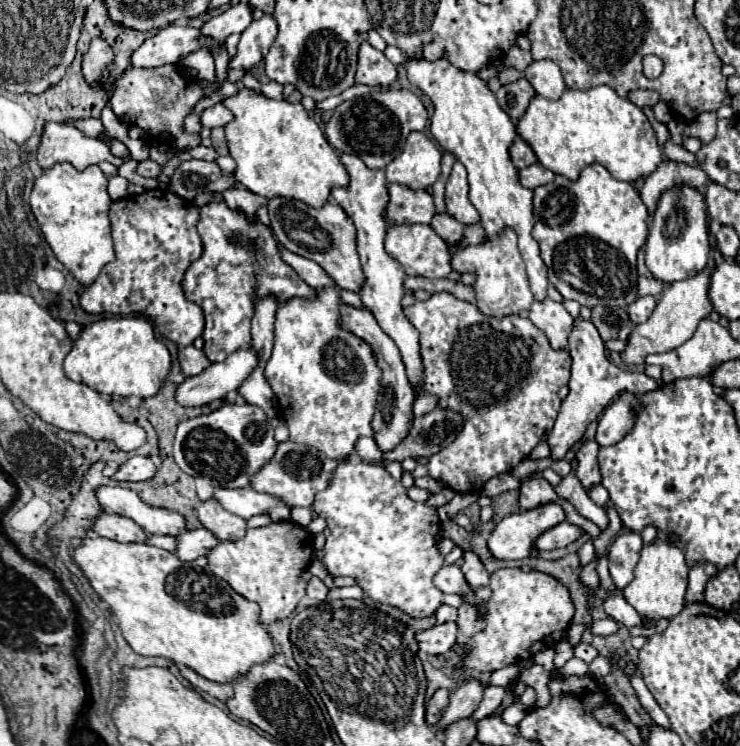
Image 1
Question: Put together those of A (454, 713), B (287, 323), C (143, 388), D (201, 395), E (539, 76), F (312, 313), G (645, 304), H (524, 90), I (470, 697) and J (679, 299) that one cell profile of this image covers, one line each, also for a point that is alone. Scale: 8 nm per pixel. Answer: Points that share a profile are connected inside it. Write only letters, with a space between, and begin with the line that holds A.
A I
B F
C
D
E
G
H
J

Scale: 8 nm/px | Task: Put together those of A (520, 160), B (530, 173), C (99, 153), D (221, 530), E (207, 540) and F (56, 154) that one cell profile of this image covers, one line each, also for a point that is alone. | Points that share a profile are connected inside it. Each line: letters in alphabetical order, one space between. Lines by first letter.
A
B
C F
D
E

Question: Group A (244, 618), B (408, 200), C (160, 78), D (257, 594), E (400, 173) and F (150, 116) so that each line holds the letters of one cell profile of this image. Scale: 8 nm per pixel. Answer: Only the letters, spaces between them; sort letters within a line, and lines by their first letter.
A
B
C F
D
E

